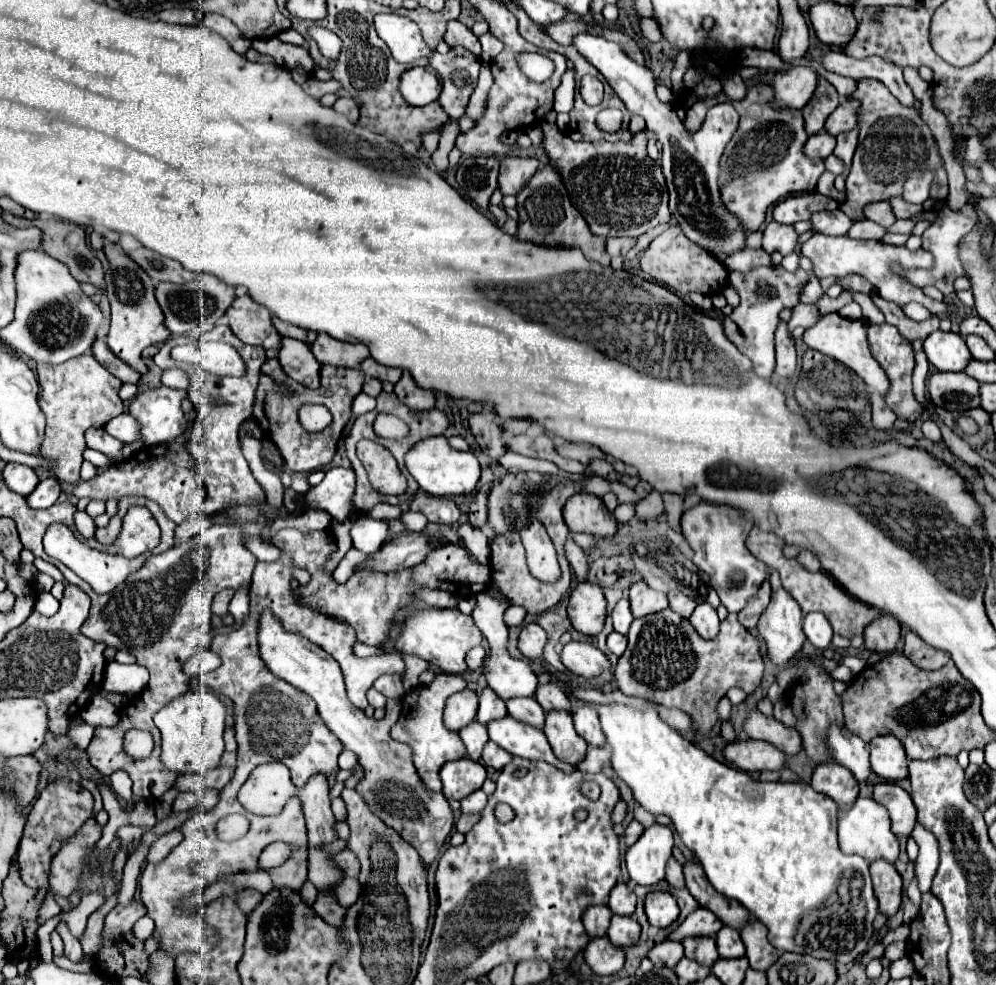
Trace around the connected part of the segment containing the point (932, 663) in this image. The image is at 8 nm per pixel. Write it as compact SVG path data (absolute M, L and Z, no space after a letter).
M912 631L904 637L904 655L920 669L940 669L950 661L950 655L946 651L930 647Z

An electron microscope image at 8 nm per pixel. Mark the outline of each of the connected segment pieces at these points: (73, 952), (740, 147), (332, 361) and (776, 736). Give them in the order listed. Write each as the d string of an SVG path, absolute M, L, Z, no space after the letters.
M60 921L58 927L56 927L56 931L60 933L60 937L62 937L62 941L64 941L64 955L66 955L70 961L82 961L84 953L82 953L80 941L78 941L74 935L70 935L68 925L66 925L64 921Z
M756 83L750 87L746 99L732 101L724 93L712 99L698 99L686 93L678 99L676 109L682 109L682 123L690 133L696 133L708 109L718 103L730 103L738 115L738 129L720 159L720 193L722 201L730 213L736 213L744 221L744 229L754 233L764 223L766 209L782 197L794 193L812 193L816 189L818 177L824 173L824 161L810 159L804 155L804 143L808 139L804 131L804 117L800 111L776 109L772 87L766 83Z
M326 333L318 335L316 343L312 345L312 351L322 365L336 365L336 367L356 367L370 357L370 351L364 345L342 343Z
M750 711L744 723L744 731L752 739L762 739L772 743L774 747L782 749L786 755L796 755L802 749L802 737L798 735L796 729L782 725L780 721L766 717L760 711Z

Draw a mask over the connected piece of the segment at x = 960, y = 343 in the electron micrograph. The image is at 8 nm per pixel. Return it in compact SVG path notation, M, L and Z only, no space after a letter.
M934 331L924 341L924 353L938 371L964 371L972 355L966 341L958 333Z

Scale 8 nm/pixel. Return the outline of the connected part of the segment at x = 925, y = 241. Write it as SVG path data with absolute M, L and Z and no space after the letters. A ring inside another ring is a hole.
M964 205L958 213L950 211L948 207L940 209L940 217L922 233L922 249L930 251L930 253L936 253L936 259L934 259L934 267L924 271L924 269L916 269L916 271L908 271L908 279L918 285L918 287L926 287L926 285L934 285L938 287L944 295L950 295L954 291L952 283L956 277L964 275L964 269L962 269L962 263L958 259L958 243L960 239L978 223L978 217L976 217L976 211L972 209L972 205Z

